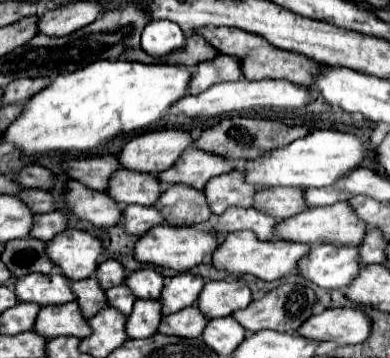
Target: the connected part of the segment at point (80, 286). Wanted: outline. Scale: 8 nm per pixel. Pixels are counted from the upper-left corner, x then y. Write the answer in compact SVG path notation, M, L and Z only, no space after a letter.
M95 276L73 282L71 286L73 286L75 294L77 294L77 304L79 304L85 318L95 316L99 310L103 310L107 306L105 290L99 286L99 280Z

